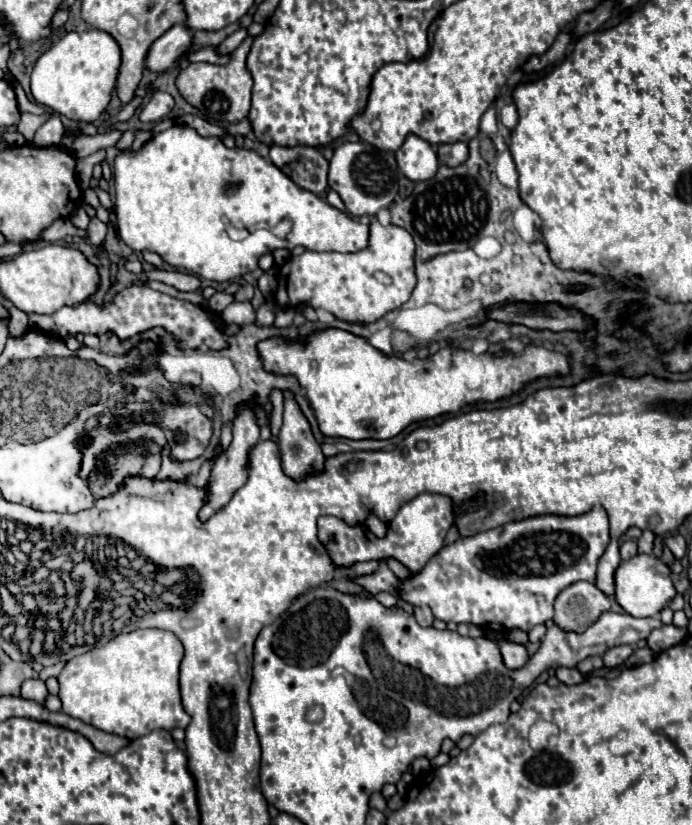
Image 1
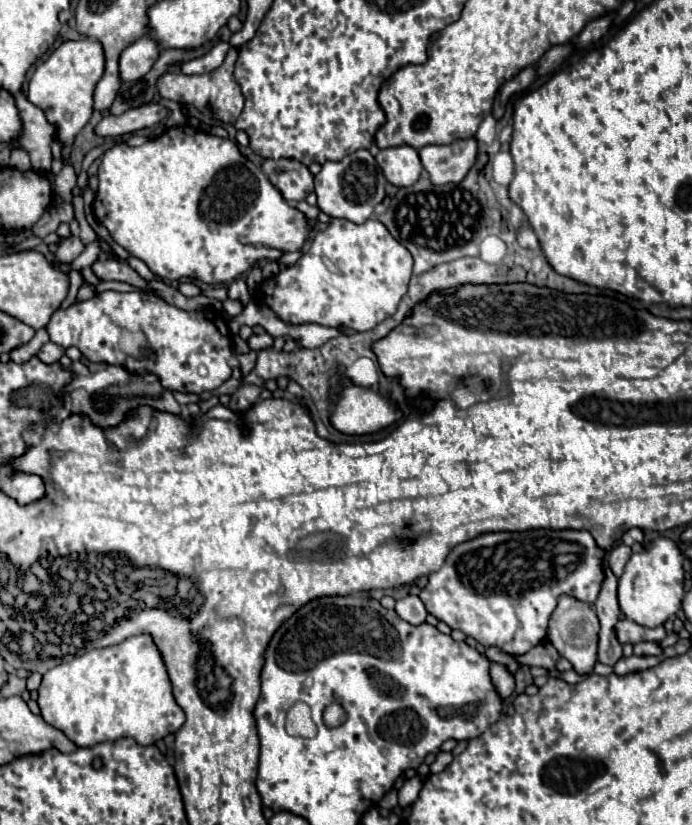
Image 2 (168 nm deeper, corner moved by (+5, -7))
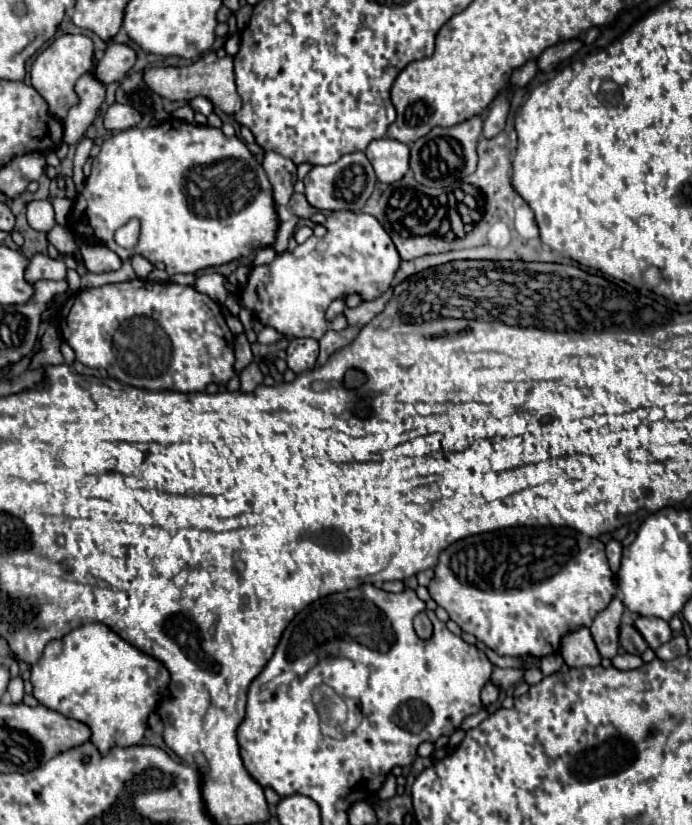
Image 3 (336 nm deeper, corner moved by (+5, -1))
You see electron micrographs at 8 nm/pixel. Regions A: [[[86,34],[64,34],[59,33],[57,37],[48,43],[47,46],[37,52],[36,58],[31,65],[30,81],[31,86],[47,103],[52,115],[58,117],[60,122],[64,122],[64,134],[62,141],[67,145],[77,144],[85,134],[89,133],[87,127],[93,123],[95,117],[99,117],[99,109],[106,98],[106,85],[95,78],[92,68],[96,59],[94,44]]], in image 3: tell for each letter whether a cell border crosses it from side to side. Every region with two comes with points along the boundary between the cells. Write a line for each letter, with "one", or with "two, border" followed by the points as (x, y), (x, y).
A: two, border (91, 70), (85, 72), (74, 83), (77, 101), (67, 110), (64, 121)

